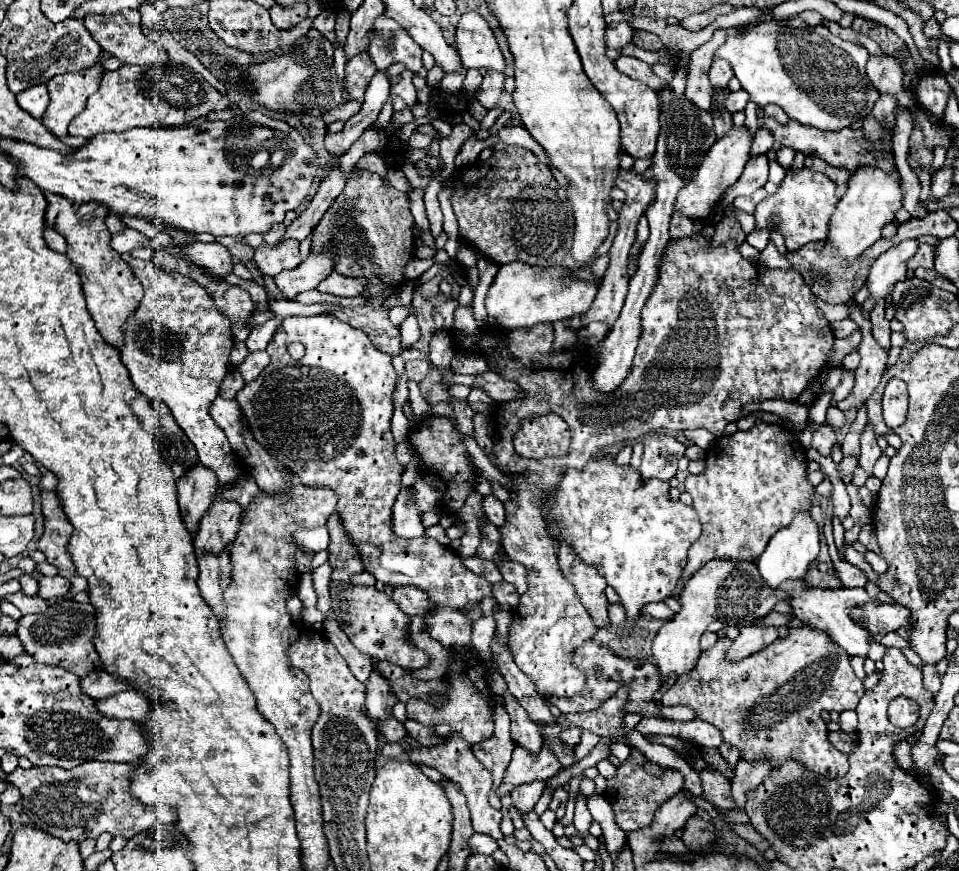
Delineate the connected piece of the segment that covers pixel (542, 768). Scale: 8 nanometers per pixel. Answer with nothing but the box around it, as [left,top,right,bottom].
[497,746,561,798]

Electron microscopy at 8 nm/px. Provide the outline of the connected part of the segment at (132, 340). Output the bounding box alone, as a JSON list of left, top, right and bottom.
[121,260,245,488]

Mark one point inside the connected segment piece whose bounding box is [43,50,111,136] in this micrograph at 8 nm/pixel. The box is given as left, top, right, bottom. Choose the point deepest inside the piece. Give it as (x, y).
(69, 92)

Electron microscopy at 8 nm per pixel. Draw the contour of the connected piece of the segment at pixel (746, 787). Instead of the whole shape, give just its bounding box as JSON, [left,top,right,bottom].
[731,762,771,810]

